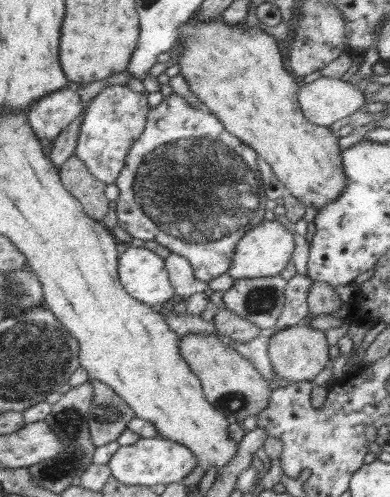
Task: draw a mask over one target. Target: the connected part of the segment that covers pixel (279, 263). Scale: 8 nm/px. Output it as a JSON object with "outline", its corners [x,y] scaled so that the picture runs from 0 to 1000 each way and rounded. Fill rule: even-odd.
{"outline":[[[672,441],[654,459],[638,459],[613,485],[585,553],[600,563],[718,555],[751,517],[756,495],[756,477],[731,453],[721,453],[710,443]]]}

